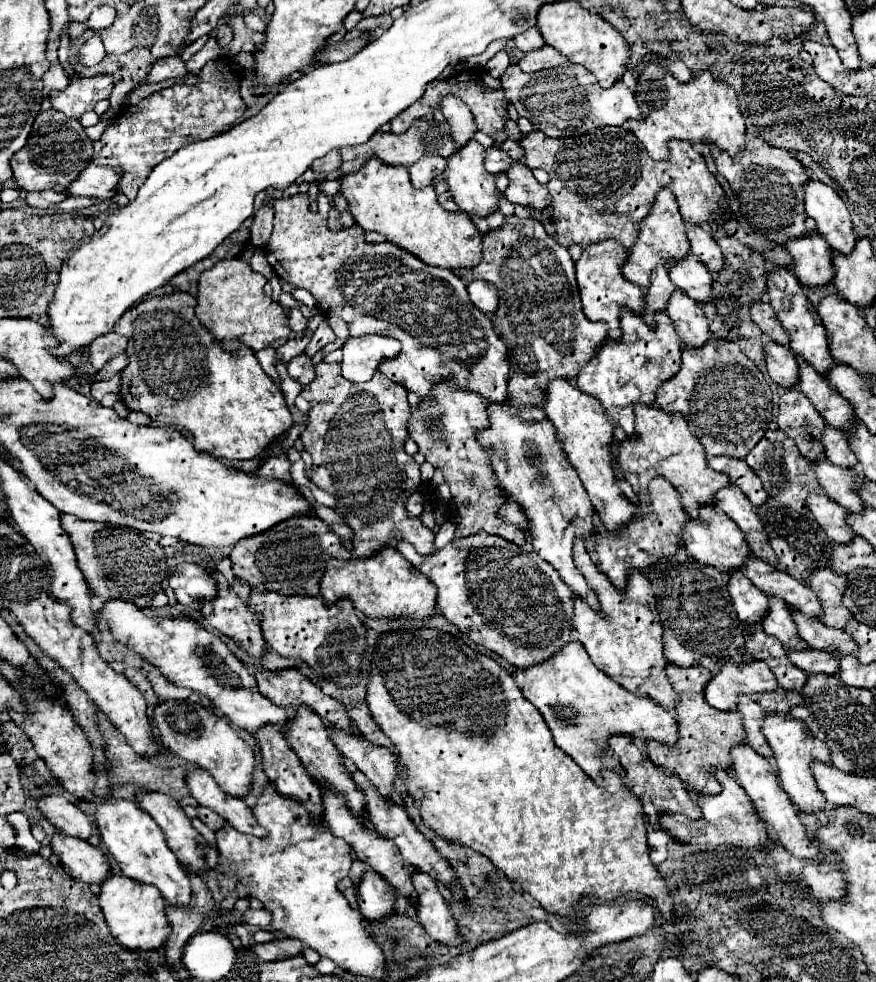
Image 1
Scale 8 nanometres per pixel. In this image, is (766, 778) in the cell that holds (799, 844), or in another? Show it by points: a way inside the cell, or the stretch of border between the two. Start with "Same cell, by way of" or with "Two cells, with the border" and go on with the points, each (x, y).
Same cell, by way of (797, 844)

